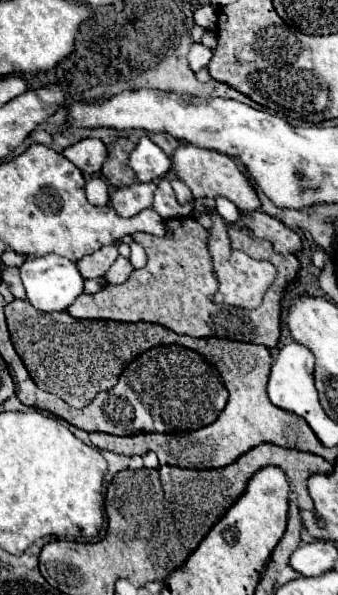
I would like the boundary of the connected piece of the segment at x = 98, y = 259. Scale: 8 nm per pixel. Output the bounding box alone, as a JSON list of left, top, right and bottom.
[78,245,116,279]

